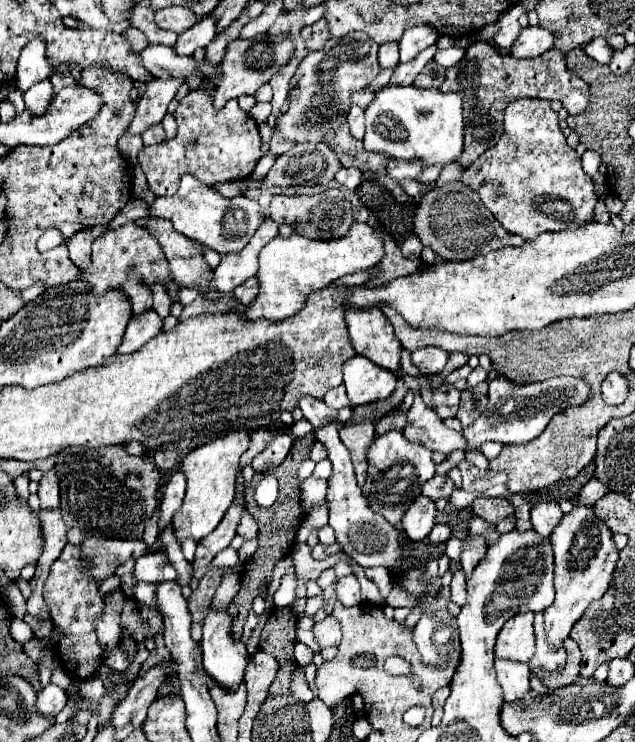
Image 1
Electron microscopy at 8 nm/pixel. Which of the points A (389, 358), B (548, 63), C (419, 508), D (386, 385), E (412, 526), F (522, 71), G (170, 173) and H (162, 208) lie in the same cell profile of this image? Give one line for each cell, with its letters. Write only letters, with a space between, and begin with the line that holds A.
A
B F
C E
D
G
H

